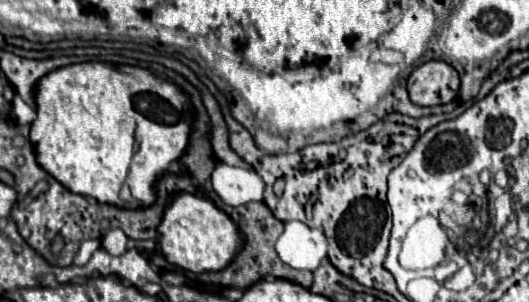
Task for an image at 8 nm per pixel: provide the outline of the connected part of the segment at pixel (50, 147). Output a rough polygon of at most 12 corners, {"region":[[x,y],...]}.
{"region":[[82,62],[34,84],[36,162],[146,208],[194,106],[152,72]]}

